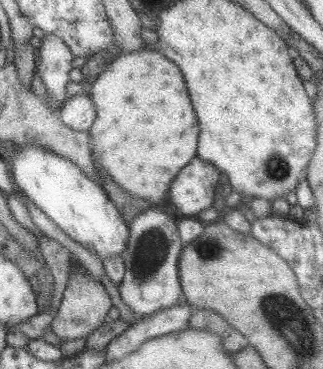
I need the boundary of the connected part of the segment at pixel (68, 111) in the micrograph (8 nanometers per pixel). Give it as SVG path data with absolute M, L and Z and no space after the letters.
M79 93L61 104L57 116L69 129L88 131L94 122L96 111L90 96Z

